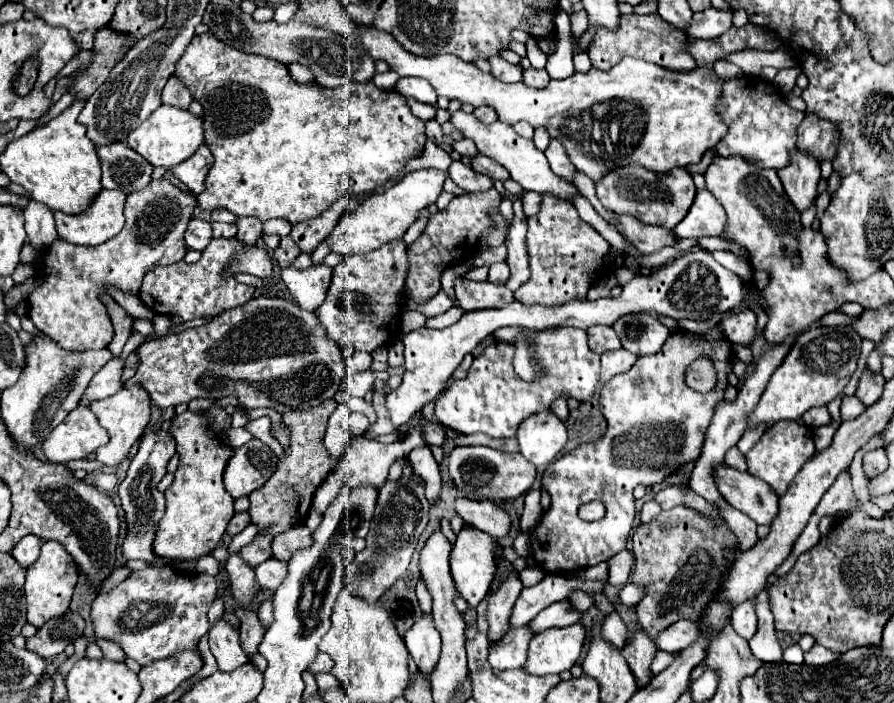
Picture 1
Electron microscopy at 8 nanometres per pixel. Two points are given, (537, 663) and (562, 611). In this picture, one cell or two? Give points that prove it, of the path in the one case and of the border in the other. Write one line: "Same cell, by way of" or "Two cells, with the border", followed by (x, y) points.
Two cells, with the border (533, 635), (538, 635), (539, 633), (545, 632), (546, 630), (552, 628), (566, 628), (566, 626), (572, 626), (572, 624), (579, 623)

